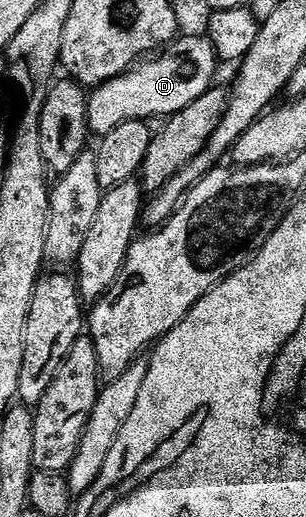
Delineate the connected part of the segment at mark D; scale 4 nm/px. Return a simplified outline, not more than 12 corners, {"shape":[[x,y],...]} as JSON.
{"shape":[[180,35],[96,85],[88,130],[185,111],[216,84],[209,36]]}

